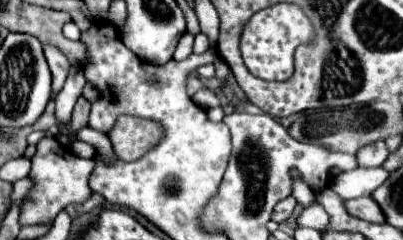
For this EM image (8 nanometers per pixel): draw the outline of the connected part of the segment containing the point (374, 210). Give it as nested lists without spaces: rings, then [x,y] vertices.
[[[371,197],[349,199],[349,201],[345,201],[345,205],[347,205],[347,211],[359,219],[365,219],[371,223],[385,223],[381,207]]]

